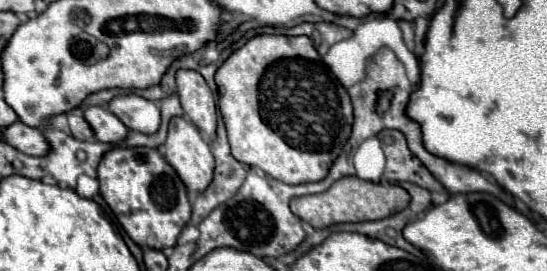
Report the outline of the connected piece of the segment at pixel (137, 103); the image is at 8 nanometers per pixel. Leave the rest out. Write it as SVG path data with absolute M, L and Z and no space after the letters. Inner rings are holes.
M123 95L123 97L111 99L109 111L115 113L127 129L139 131L145 135L157 133L161 125L159 107L153 101L147 101L139 95Z

